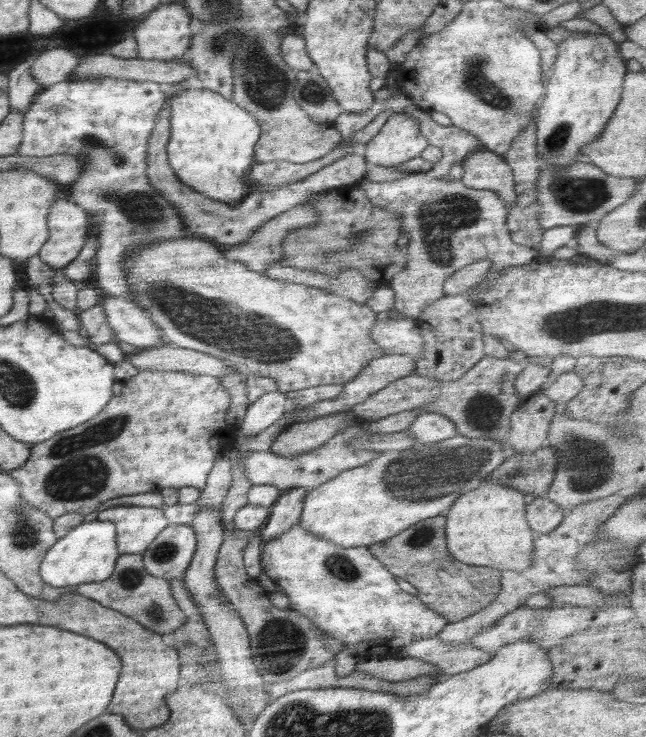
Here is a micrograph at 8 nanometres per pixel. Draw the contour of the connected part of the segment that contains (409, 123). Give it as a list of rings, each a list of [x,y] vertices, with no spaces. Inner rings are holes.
[[[394,113],[380,132],[364,144],[363,154],[369,166],[392,166],[420,156],[428,145],[414,118],[408,114]]]

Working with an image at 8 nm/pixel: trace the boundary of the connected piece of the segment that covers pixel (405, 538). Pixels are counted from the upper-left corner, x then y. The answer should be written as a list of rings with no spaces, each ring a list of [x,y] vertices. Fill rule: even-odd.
[[[445,514],[420,520],[368,549],[394,577],[410,582],[417,590],[416,596],[428,608],[453,623],[484,610],[500,594],[502,573],[492,568],[467,566],[454,559],[446,548],[445,524]]]

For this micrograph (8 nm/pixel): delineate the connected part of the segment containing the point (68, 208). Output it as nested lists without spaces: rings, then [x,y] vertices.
[[[58,199],[50,206],[50,237],[39,250],[39,257],[50,266],[62,269],[70,264],[87,240],[90,215],[72,200]]]

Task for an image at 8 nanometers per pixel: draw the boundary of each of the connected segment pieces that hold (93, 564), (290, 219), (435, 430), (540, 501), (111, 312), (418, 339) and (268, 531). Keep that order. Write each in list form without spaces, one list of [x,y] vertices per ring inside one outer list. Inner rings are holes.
[[[96,519],[82,522],[50,547],[40,562],[38,574],[46,584],[53,587],[75,587],[84,583],[102,582],[112,576],[120,555],[116,540],[116,525],[112,521]]]
[[[301,204],[268,220],[248,241],[238,246],[223,247],[224,257],[244,263],[249,269],[264,274],[272,263],[281,262],[284,257],[284,238],[306,225],[314,225],[318,221],[318,212],[314,212],[312,204]]]
[[[434,412],[418,415],[410,423],[407,432],[419,443],[441,442],[457,435],[454,422]]]
[[[546,496],[536,497],[527,506],[525,517],[530,528],[536,534],[548,534],[562,522],[566,510],[559,508],[554,502],[547,500]]]
[[[105,295],[100,302],[106,319],[114,331],[115,340],[127,342],[138,349],[174,347],[142,307],[124,298]]]
[[[385,315],[378,316],[370,336],[386,355],[408,354],[416,361],[424,354],[424,339],[415,319],[397,315],[392,319]]]
[[[306,487],[293,488],[285,491],[270,508],[272,513],[267,522],[260,528],[264,543],[283,535],[290,527],[299,522],[300,514],[304,509],[304,500],[309,494]]]

